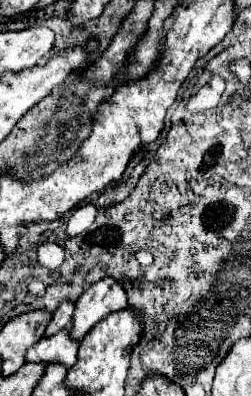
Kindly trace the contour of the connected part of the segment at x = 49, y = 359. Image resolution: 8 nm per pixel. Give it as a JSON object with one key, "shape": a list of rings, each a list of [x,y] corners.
{"shape":[[[60,330],[58,334],[42,338],[38,344],[34,344],[26,354],[26,362],[64,364],[66,368],[70,368],[76,362],[76,350],[78,342],[70,338],[68,330]]]}

